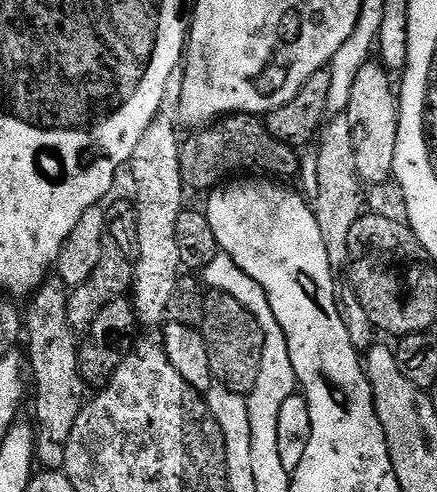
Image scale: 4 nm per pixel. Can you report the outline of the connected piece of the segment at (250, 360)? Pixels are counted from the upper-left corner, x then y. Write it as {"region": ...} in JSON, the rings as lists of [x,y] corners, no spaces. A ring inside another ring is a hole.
{"region":[[[209,291],[205,294],[205,314],[199,332],[207,343],[207,359],[211,359],[211,371],[216,384],[236,393],[248,395],[255,387],[255,379],[259,379],[259,367],[263,363],[263,331],[239,303],[239,299],[231,299],[231,295]]]}

